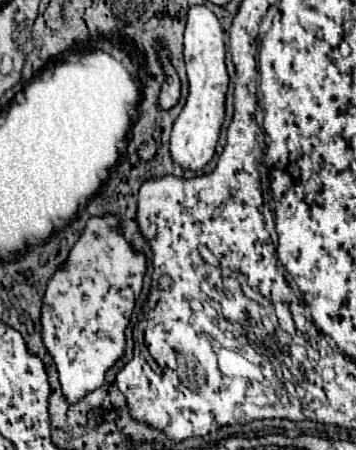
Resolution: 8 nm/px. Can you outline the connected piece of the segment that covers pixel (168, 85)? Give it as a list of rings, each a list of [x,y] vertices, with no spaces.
[[[161,52],[161,60],[163,60],[163,68],[165,68],[167,78],[163,82],[163,90],[161,90],[161,96],[159,96],[159,106],[163,110],[169,110],[177,104],[177,100],[181,96],[181,82],[179,82],[179,76],[175,74],[173,66],[167,60],[167,52]]]

